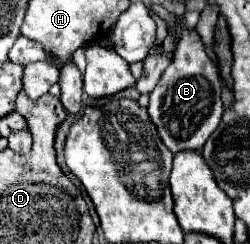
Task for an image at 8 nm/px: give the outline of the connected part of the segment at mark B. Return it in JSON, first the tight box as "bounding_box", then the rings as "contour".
{"bounding_box":[148,16,224,150],"contour":[[[184,16],[178,18],[182,38],[178,42],[172,64],[164,70],[158,86],[150,92],[148,112],[158,128],[162,142],[172,150],[200,150],[210,134],[218,128],[224,104],[222,104],[222,82],[214,60],[206,54],[206,46],[196,30],[188,30]]]}

